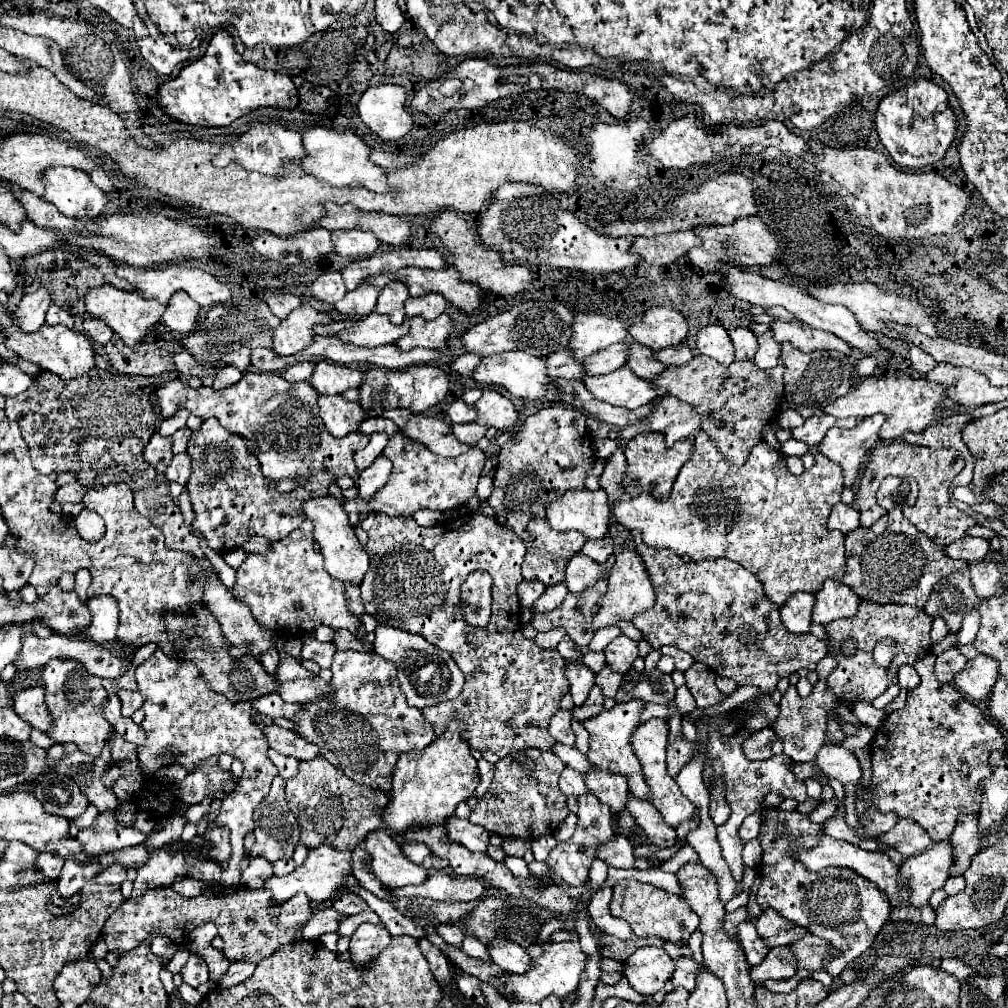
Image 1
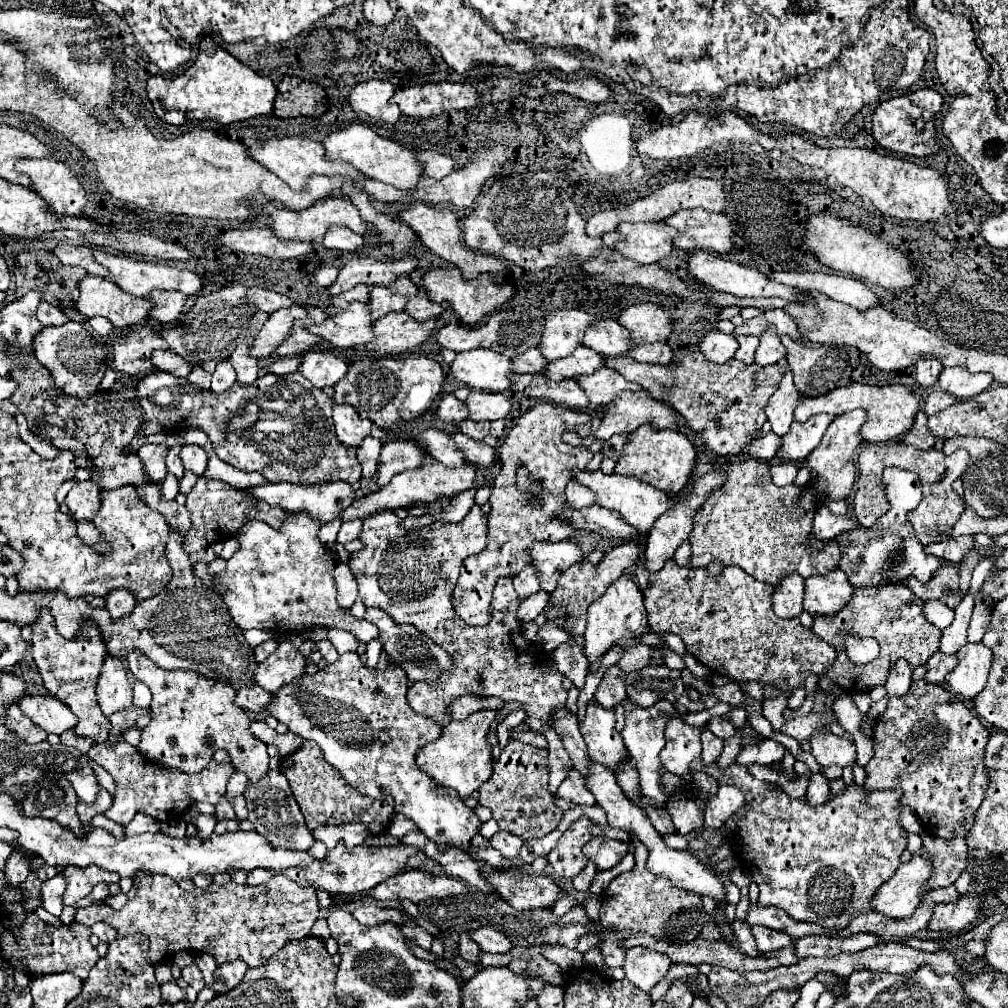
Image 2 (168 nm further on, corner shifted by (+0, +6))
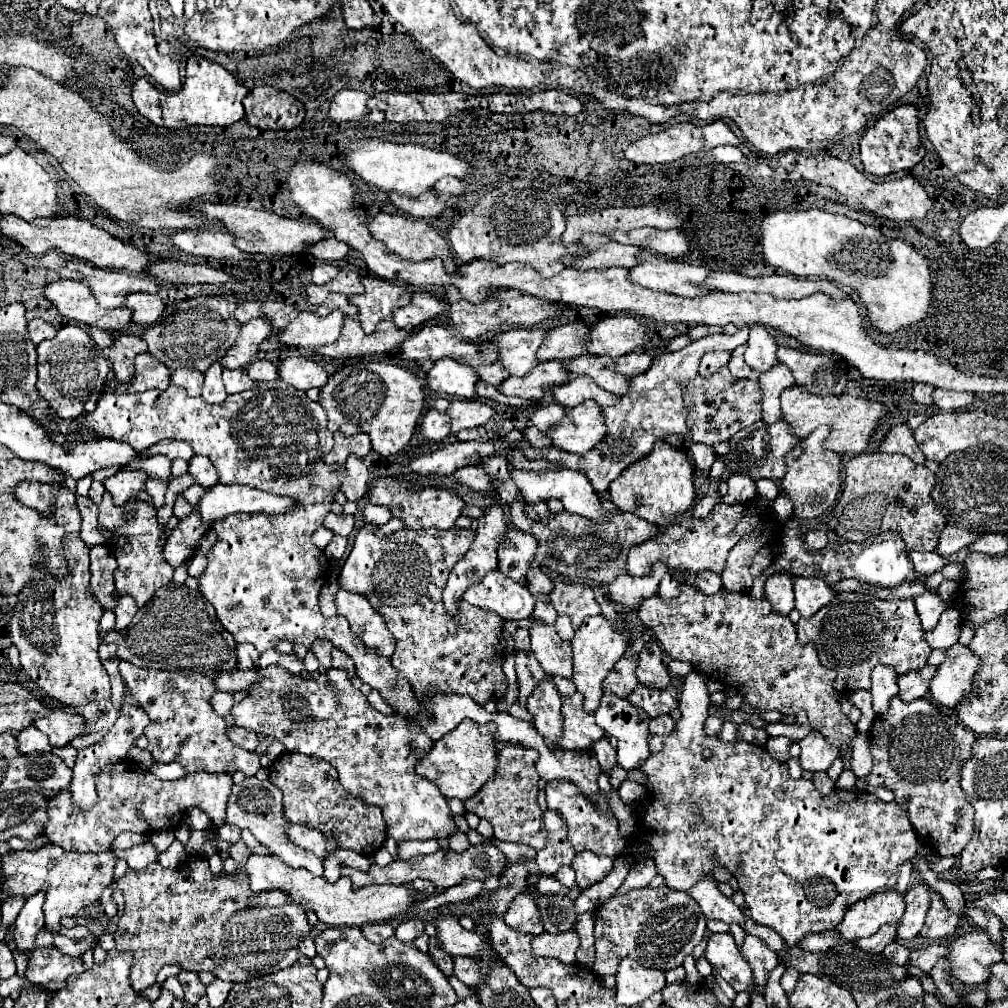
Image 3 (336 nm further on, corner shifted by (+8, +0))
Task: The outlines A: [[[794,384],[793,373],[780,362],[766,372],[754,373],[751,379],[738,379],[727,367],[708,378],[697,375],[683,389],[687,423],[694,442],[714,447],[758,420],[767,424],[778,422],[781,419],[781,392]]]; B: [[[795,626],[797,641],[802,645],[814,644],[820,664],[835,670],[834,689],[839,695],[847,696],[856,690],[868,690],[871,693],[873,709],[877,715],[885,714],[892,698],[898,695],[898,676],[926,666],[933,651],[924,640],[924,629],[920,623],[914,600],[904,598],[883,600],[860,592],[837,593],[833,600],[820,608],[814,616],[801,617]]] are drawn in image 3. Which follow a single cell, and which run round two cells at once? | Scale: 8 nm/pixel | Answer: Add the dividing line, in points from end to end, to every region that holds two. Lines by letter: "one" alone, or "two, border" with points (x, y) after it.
A: two, border (752, 378), (755, 380), (761, 394), (762, 419)
B: two, border (898, 675), (889, 665), (878, 664), (870, 673), (869, 691)

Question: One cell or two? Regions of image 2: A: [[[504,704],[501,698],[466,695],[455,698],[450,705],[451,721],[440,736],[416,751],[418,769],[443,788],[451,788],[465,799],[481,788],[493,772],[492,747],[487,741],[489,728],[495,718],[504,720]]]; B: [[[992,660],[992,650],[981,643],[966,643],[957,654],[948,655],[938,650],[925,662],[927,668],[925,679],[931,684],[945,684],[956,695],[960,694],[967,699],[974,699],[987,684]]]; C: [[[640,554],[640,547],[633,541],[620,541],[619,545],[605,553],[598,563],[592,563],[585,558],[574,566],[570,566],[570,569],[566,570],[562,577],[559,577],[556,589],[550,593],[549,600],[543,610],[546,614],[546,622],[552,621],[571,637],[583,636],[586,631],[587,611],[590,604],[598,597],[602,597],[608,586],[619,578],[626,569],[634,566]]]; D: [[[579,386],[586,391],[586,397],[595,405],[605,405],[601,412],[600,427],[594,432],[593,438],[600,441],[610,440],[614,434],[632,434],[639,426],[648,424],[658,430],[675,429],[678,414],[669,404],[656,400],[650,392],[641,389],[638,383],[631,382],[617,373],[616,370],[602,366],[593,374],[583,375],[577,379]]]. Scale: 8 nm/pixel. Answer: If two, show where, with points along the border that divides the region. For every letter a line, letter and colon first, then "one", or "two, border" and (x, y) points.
A: two, border (495, 717), (491, 709), (478, 709), (460, 720), (451, 719)
B: two, border (956, 654), (957, 663), (944, 677), (945, 683)
C: one
D: two, border (640, 389), (622, 391), (605, 405)

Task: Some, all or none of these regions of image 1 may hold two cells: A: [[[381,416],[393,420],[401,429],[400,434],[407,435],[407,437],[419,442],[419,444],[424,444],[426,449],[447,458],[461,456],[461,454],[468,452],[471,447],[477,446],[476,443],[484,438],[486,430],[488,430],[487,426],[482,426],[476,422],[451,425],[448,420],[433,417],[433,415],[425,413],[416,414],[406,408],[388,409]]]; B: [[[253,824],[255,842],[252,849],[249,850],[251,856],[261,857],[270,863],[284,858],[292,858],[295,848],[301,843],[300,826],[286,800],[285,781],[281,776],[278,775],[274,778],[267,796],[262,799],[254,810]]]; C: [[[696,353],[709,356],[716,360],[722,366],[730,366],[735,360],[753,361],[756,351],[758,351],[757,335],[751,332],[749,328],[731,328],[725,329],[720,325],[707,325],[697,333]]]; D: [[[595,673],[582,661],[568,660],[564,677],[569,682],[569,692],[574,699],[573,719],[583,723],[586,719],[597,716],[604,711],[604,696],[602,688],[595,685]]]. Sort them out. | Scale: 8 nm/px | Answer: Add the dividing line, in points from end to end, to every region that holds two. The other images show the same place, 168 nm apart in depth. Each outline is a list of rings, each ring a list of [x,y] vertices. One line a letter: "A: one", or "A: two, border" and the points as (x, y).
A: two, border (452, 425), (453, 435), (462, 443), (471, 446)
B: one
C: two, border (727, 329), (727, 334), (733, 343), (735, 359)
D: two, border (595, 685), (589, 690), (585, 702), (575, 707)

